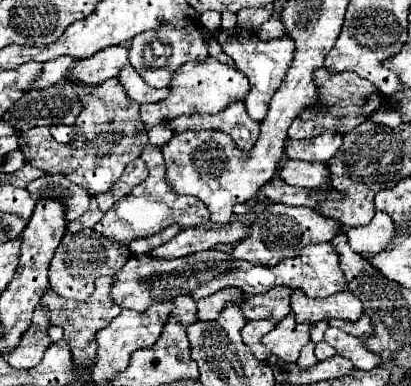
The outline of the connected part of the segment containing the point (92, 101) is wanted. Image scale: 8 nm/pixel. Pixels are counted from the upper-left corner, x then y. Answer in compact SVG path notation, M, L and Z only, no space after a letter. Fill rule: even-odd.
M118 77L106 79L92 91L84 91L84 95L78 95L78 99L82 103L78 127L88 139L86 147L72 149L70 145L54 141L48 127L32 127L20 133L18 139L20 149L26 155L26 163L38 169L48 169L48 173L66 173L72 183L84 187L90 195L96 195L108 191L118 181L124 167L132 159L140 157L148 143L148 135L144 133L144 123L140 119L140 105L128 99Z

